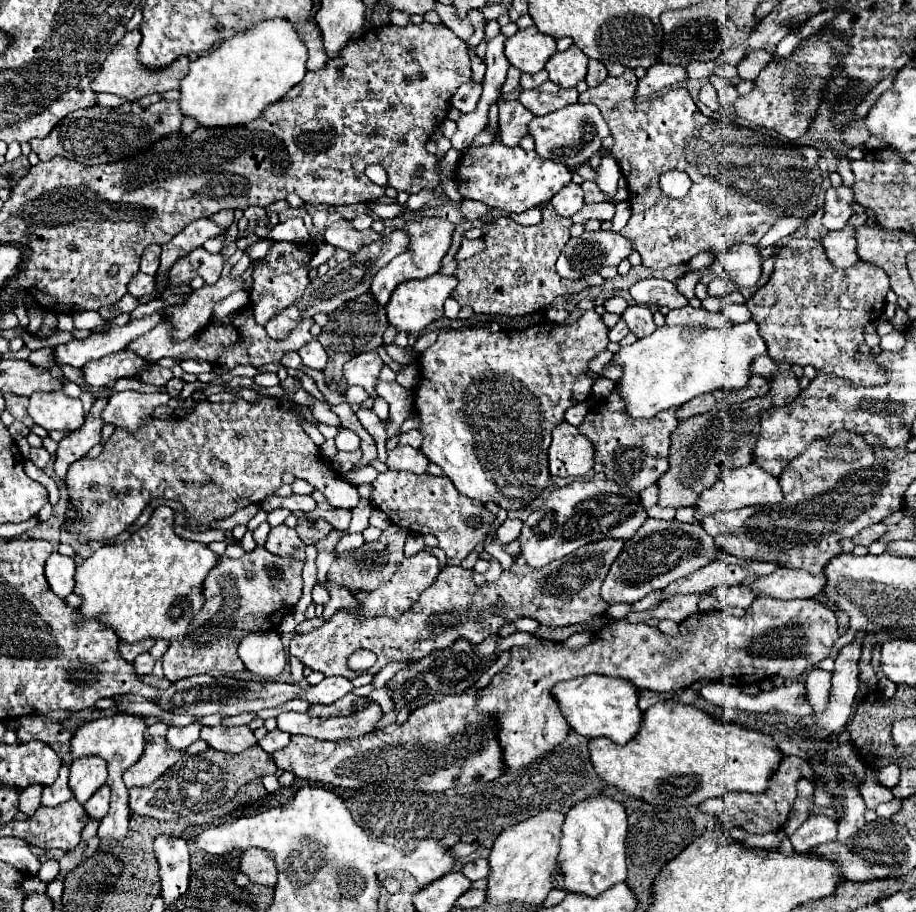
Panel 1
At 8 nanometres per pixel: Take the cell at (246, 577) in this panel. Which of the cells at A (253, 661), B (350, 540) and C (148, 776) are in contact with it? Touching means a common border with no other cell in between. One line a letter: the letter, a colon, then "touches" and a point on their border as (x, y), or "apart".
A: touches (241, 641)
B: apart
C: apart

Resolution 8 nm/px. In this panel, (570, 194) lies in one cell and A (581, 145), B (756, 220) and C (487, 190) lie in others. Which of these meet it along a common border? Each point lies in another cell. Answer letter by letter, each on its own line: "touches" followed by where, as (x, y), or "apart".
A: apart
B: apart
C: touches (559, 191)

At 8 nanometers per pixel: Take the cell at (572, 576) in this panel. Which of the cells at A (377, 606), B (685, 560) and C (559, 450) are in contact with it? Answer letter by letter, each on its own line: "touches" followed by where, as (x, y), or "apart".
A: touches (406, 610)
B: touches (605, 577)
C: apart

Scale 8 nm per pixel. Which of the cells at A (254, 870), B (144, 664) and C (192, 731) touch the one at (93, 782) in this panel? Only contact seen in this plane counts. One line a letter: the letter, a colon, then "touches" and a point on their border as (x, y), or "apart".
A: apart
B: apart
C: apart

